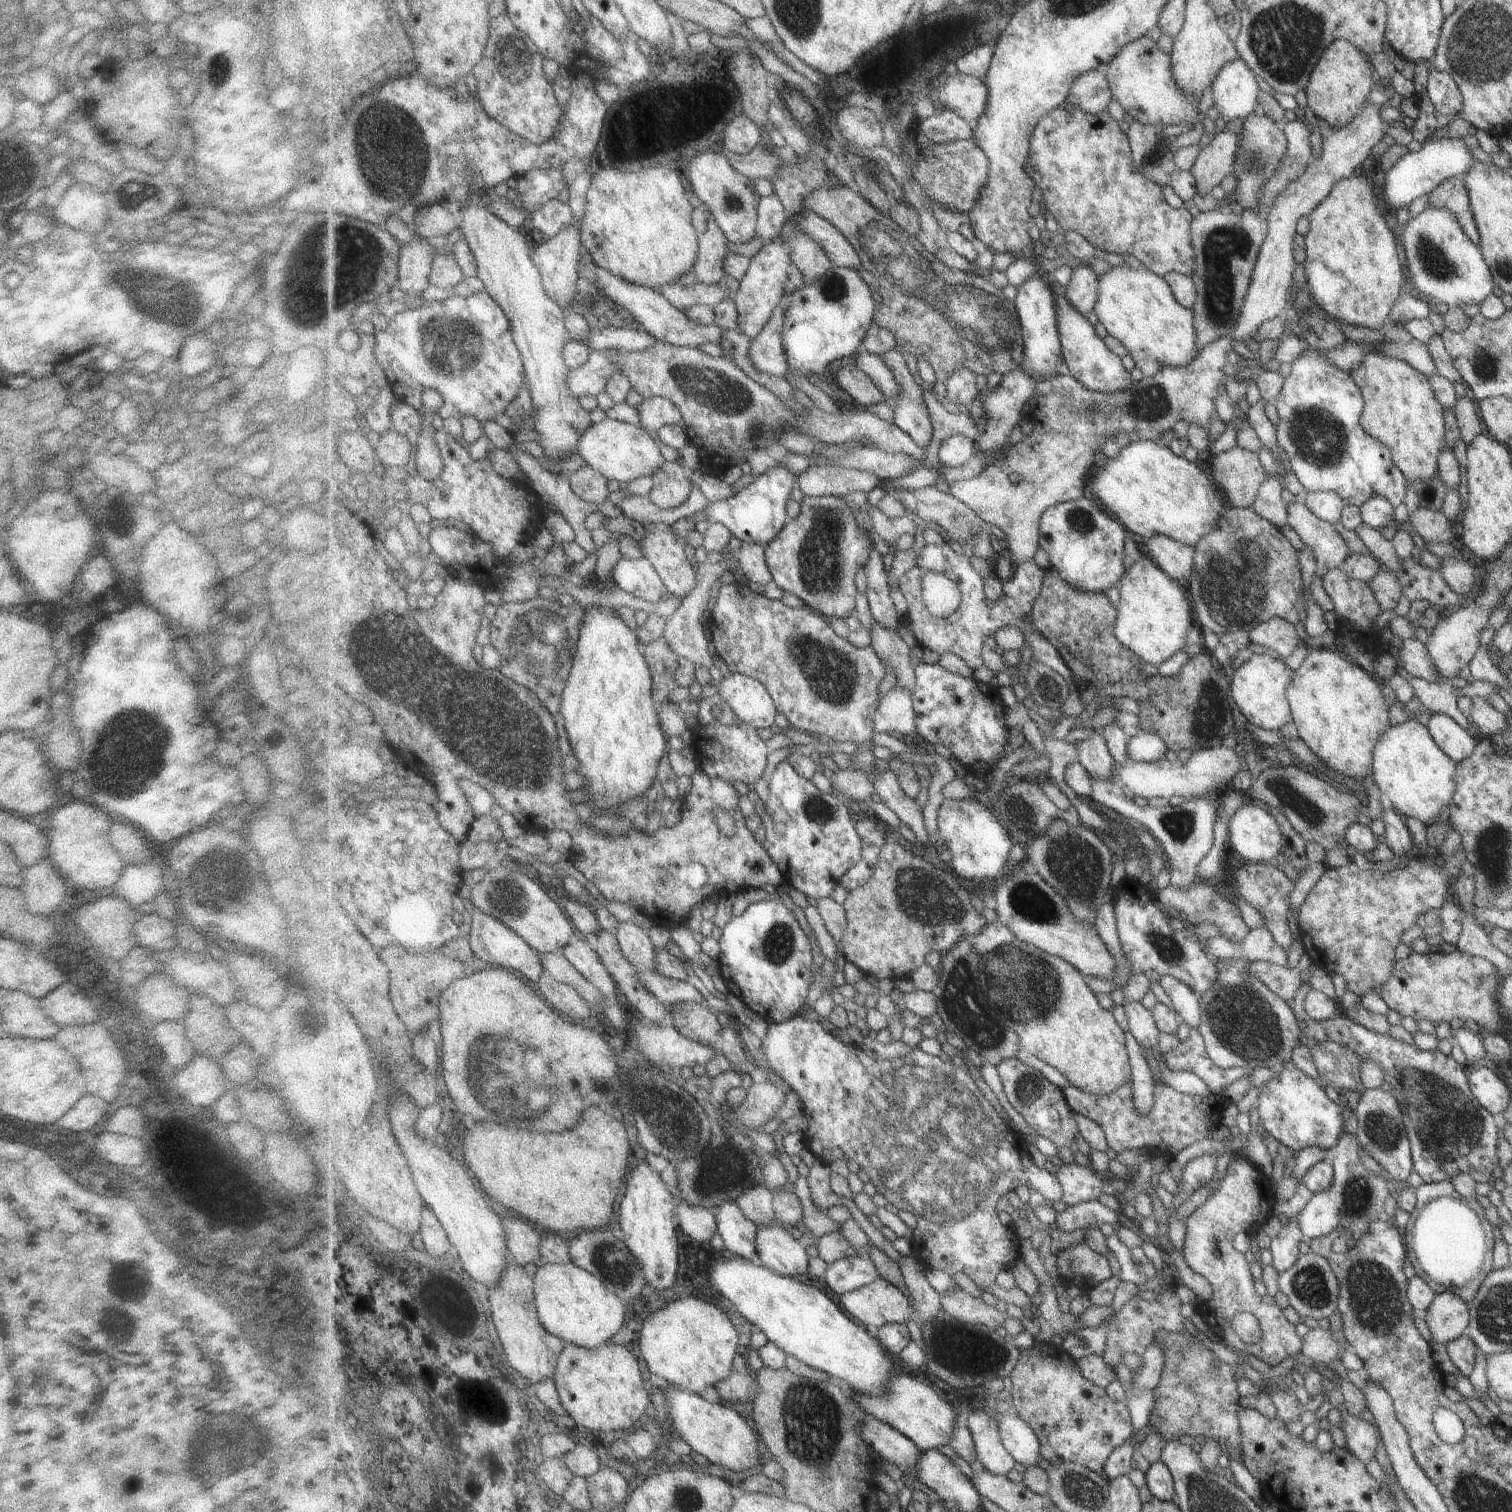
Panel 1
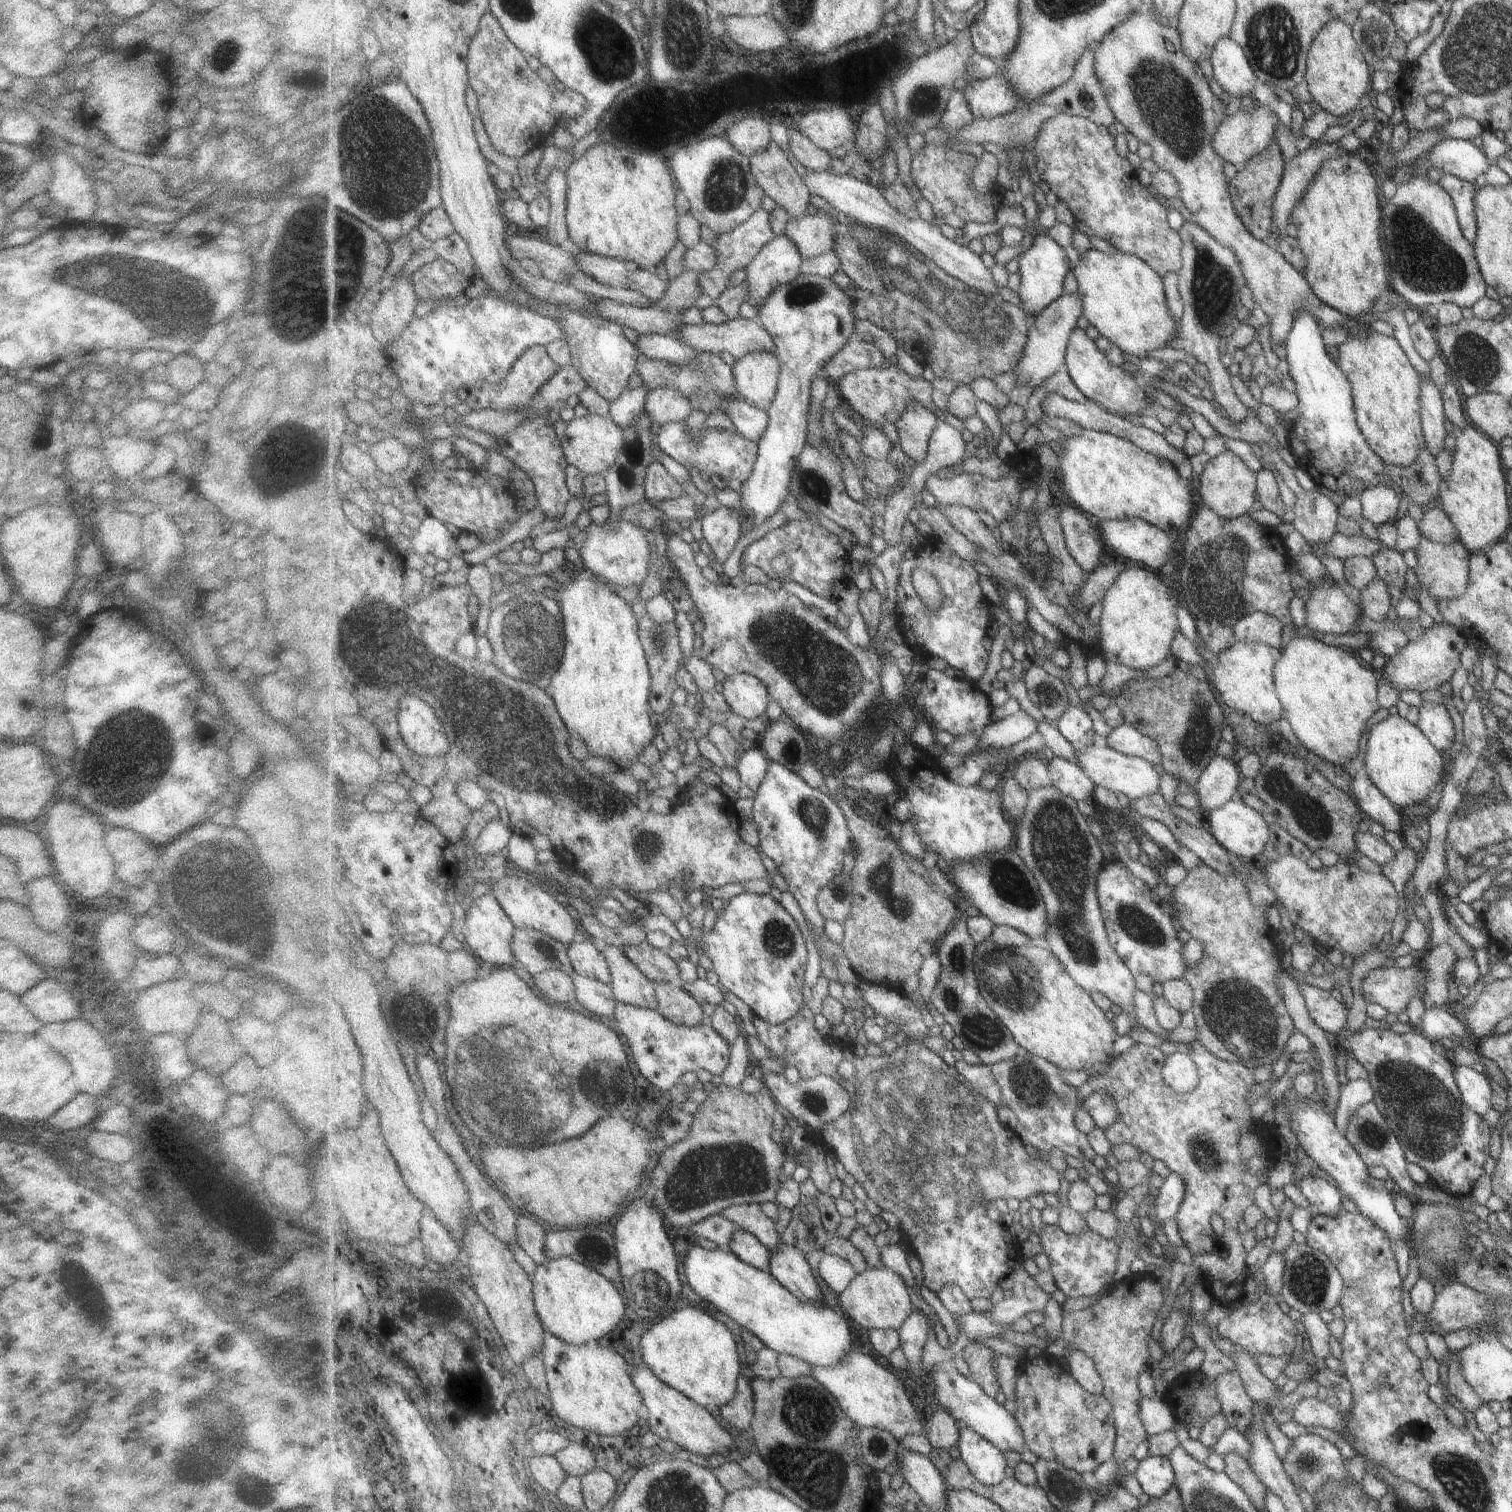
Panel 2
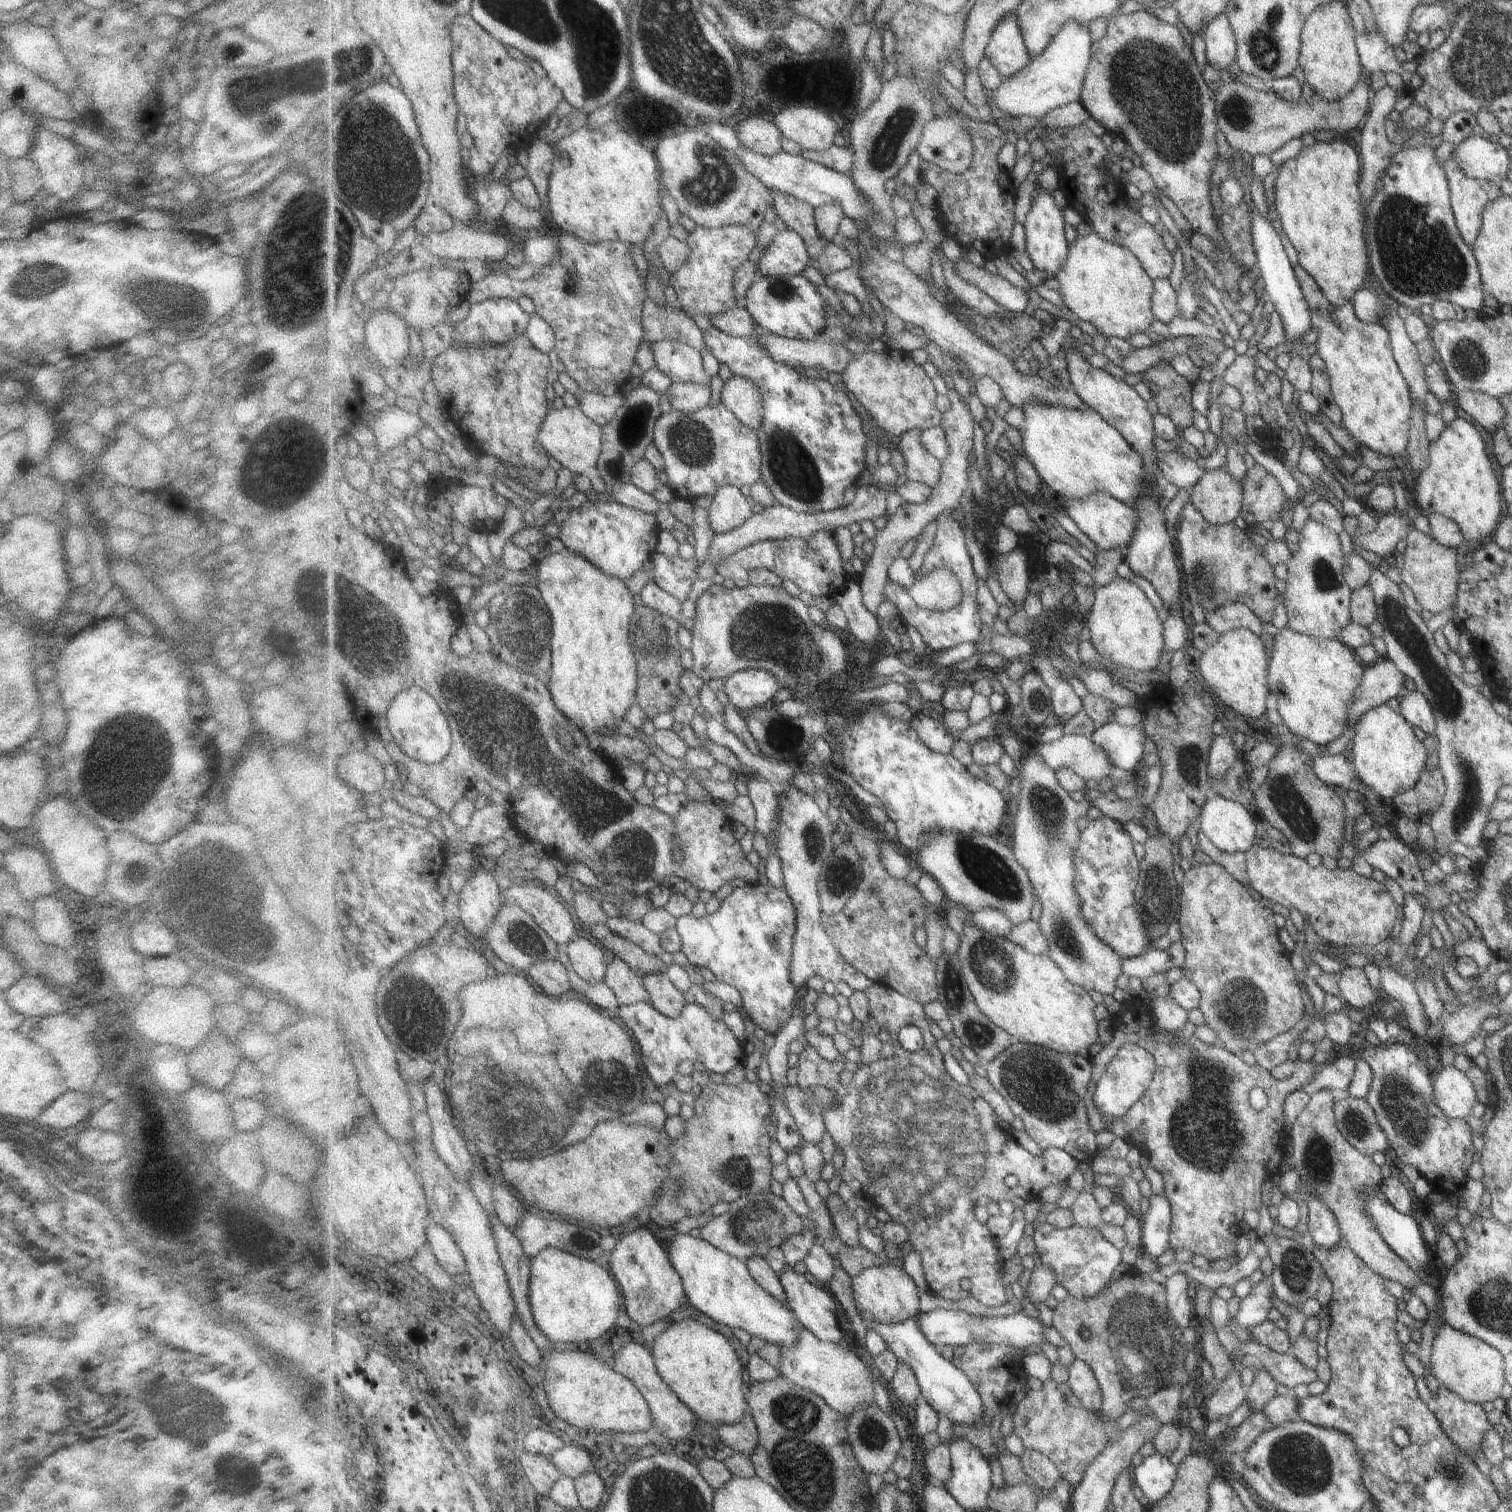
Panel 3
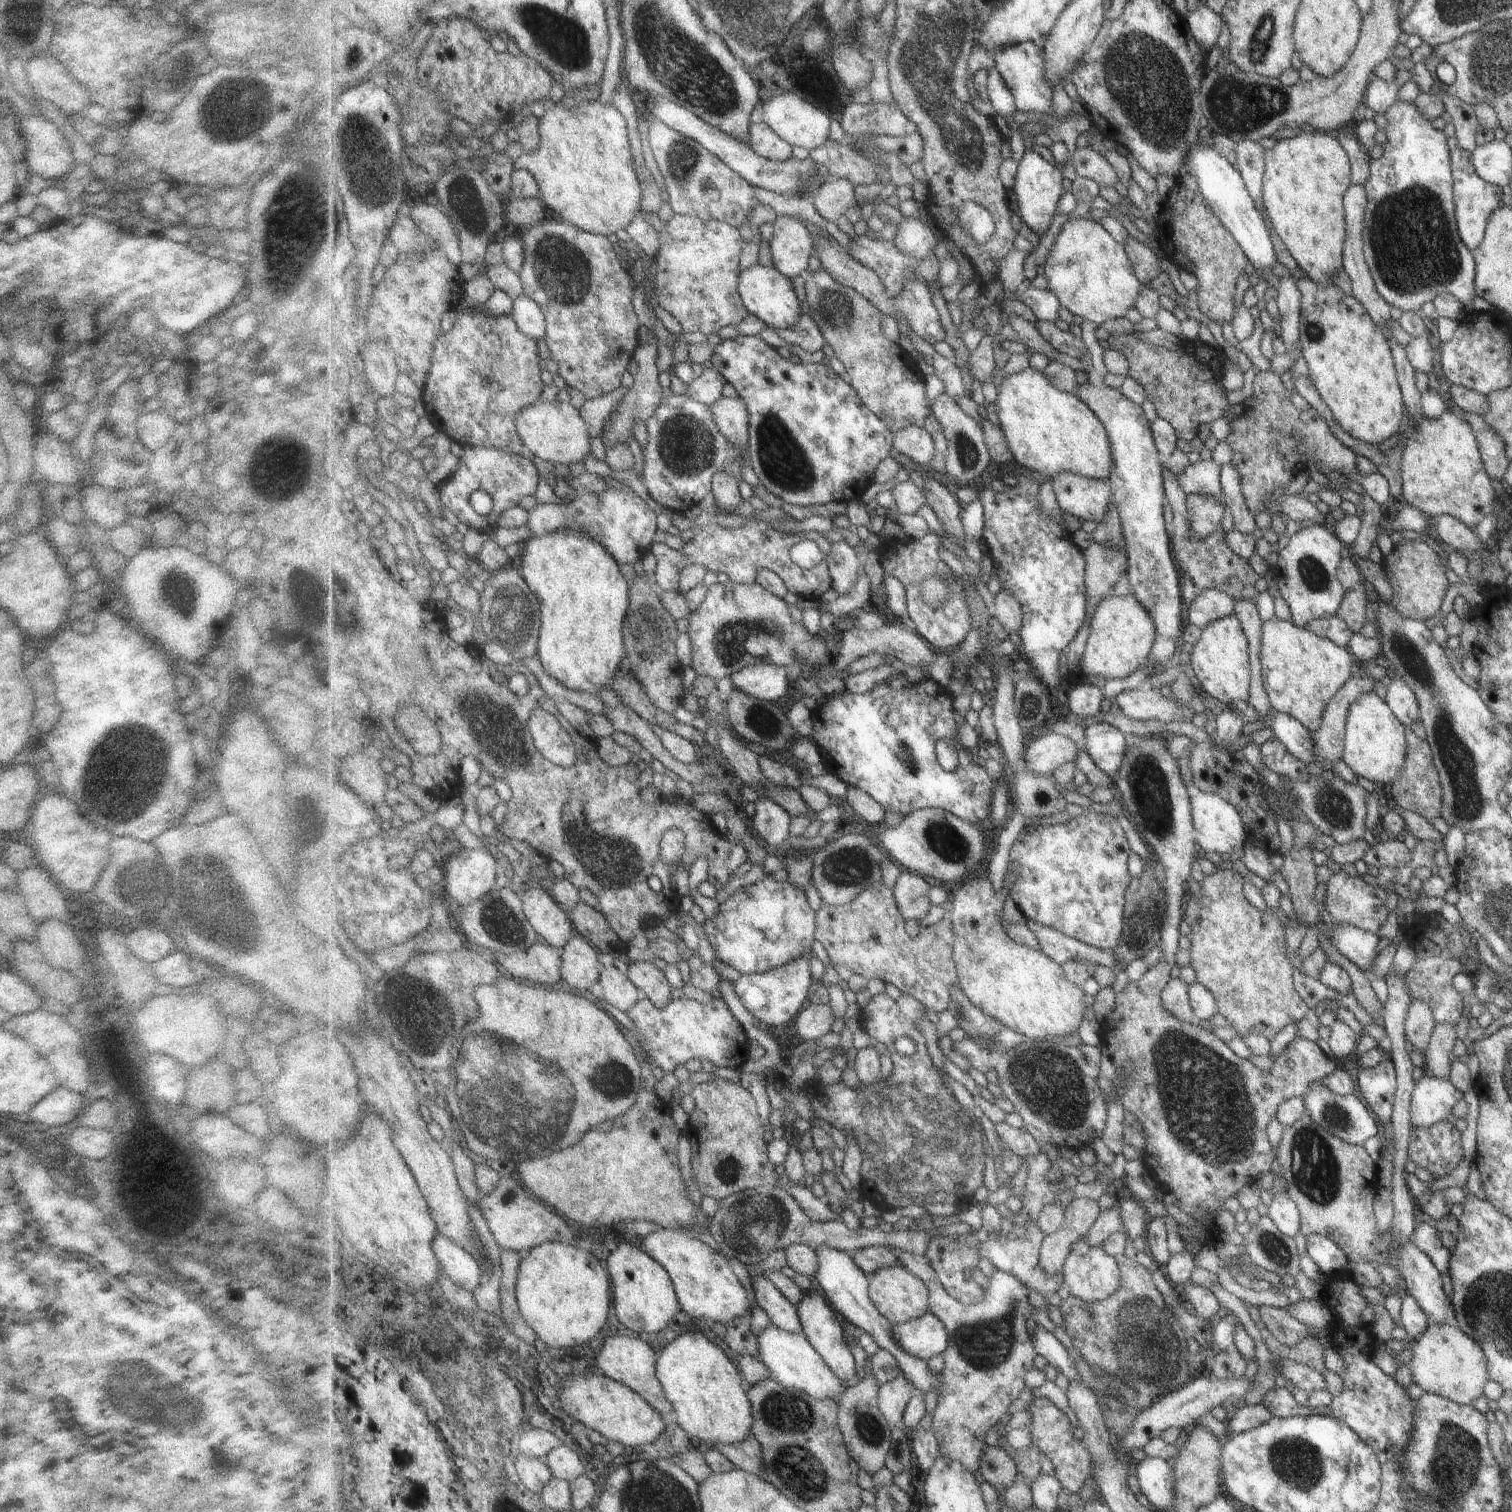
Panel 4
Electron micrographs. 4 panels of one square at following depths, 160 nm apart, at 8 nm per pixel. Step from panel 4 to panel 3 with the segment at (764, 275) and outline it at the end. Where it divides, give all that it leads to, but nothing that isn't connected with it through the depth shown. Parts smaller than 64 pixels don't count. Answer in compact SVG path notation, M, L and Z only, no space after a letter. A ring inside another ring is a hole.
M802 275L761 276L748 288L744 302L749 314L762 328L788 339L819 339L827 328L827 302L819 288Z

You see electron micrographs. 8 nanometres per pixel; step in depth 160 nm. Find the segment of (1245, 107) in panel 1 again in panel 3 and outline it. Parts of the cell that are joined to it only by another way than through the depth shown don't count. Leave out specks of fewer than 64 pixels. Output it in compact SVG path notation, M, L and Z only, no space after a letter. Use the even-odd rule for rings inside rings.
M1223 13L1214 18L1202 32L1206 45L1206 58L1215 70L1228 71L1236 57L1236 46L1232 32L1227 22L1227 15Z

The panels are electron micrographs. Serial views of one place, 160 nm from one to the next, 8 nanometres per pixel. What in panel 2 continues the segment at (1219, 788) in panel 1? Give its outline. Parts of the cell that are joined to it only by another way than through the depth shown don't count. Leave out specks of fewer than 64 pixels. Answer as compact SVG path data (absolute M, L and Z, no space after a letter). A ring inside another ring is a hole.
M1100 742L1088 749L1076 750L1078 762L1085 774L1099 786L1108 788L1113 793L1122 792L1130 802L1136 801L1147 795L1156 795L1161 786L1161 774L1155 770L1152 762L1141 757L1123 754L1109 745Z

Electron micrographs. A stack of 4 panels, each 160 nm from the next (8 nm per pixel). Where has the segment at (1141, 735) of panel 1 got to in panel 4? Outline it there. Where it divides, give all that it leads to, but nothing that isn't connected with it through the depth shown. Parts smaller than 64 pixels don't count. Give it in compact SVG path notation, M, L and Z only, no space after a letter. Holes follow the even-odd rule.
M1105 722L1085 728L1082 746L1095 764L1113 778L1124 764L1125 755L1129 752L1125 733L1115 725Z

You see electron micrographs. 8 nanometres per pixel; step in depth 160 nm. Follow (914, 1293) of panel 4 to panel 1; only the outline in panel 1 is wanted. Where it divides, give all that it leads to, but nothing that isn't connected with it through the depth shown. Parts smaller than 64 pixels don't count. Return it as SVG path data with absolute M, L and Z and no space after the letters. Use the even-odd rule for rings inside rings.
M883 1278L841 1296L843 1308L868 1329L888 1323L906 1324L913 1319L910 1298L901 1288Z

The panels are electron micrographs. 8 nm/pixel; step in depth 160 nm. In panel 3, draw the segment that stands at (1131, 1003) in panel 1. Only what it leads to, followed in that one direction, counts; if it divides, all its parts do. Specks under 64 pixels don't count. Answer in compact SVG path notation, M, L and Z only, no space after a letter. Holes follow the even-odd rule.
M1026 743L1026 755L1016 764L1014 774L1017 776L1015 792L1018 805L1014 815L1012 849L1019 864L1027 870L1042 906L1038 921L1050 946L1046 954L1058 963L1071 982L1107 996L1117 990L1117 978L1124 973L1123 958L1103 942L1082 917L1082 898L1074 883L1078 873L1074 854L1082 837L1077 820L1087 814L1092 804L1088 798L1075 802L1058 781L1055 770L1027 754L1029 746Z

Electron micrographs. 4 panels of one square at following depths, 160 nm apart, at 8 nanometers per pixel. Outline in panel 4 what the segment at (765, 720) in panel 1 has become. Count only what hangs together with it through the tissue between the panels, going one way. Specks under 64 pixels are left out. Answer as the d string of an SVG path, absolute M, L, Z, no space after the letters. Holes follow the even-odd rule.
M769 662L749 665L733 673L730 684L733 689L776 703L789 690L789 670Z

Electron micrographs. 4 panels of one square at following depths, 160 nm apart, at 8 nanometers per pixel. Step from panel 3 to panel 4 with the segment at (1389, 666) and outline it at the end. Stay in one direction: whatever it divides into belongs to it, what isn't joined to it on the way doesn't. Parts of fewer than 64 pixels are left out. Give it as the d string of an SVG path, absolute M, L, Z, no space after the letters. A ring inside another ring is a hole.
M1351 675L1324 706L1319 728L1309 731L1316 757L1335 764L1342 755L1342 738L1349 705L1362 694L1371 692L1374 680L1365 675Z

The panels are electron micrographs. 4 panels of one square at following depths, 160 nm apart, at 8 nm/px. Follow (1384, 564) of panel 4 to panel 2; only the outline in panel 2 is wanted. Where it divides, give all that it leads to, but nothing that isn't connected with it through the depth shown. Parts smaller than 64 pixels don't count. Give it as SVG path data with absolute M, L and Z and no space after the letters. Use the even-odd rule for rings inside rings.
M1420 536L1419 544L1414 550L1416 562L1413 567L1418 585L1436 602L1458 597L1468 581L1469 551L1458 541L1436 543Z

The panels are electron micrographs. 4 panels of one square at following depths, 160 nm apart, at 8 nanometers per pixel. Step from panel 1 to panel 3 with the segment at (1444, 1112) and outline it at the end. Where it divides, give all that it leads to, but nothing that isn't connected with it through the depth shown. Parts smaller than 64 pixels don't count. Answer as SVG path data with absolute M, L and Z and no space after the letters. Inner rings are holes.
M1405 1034L1379 1046L1359 1042L1360 1056L1369 1065L1371 1073L1370 1085L1363 1100L1373 1109L1376 1122L1389 1141L1390 1158L1394 1163L1413 1165L1430 1186L1430 1192L1437 1192L1444 1197L1459 1195L1467 1179L1466 1170L1473 1162L1471 1128L1463 1119L1444 1115L1436 1107L1432 1095L1432 1072L1428 1071L1426 1062L1419 1060L1411 1051L1414 1042L1419 1041Z

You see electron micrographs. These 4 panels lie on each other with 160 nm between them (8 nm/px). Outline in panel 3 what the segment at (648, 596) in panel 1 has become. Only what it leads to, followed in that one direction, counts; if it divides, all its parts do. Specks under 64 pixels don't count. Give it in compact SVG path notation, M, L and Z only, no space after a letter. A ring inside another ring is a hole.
M604 496L593 502L588 500L582 506L572 509L568 518L560 524L558 538L569 550L593 561L608 575L627 581L647 564L647 560L651 560L660 532L655 514Z

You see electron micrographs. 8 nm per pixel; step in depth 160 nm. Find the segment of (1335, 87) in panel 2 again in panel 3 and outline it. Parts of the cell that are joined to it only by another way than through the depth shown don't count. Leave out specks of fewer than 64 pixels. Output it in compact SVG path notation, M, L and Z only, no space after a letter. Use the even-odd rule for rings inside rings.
M1339 1L1316 6L1308 14L1300 32L1298 65L1304 74L1304 82L1326 101L1345 96L1365 74L1356 53L1354 30L1346 10Z

